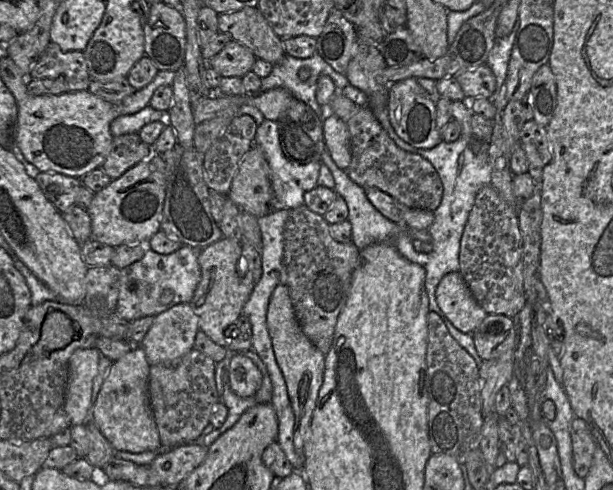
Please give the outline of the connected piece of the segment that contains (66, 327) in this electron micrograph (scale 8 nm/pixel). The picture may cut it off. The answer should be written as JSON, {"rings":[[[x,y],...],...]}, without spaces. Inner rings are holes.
{"rings":[[[54,310],[45,317],[38,348],[51,352],[65,348],[74,337],[73,321],[63,312]]]}

